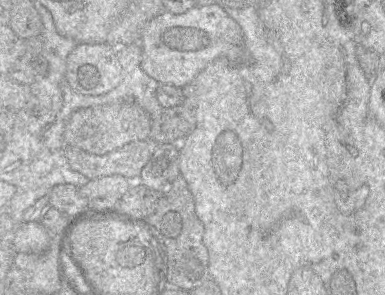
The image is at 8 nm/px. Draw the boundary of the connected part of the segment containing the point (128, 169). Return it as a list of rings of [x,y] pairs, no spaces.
[[[145,139],[130,142],[105,155],[95,155],[65,145],[65,156],[71,169],[89,180],[121,175],[130,181],[139,181],[143,167],[157,146],[157,141]]]

